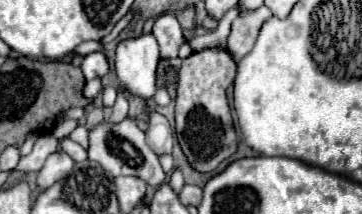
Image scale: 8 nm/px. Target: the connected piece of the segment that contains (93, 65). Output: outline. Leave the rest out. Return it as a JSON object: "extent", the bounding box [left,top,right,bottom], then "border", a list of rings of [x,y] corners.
{"extent":[81,52,109,80],"border":[[[91,52],[91,54],[83,56],[81,70],[83,70],[83,76],[85,76],[87,80],[91,80],[91,78],[101,78],[101,76],[107,74],[109,64],[107,64],[107,58],[105,58],[101,52]]]}

